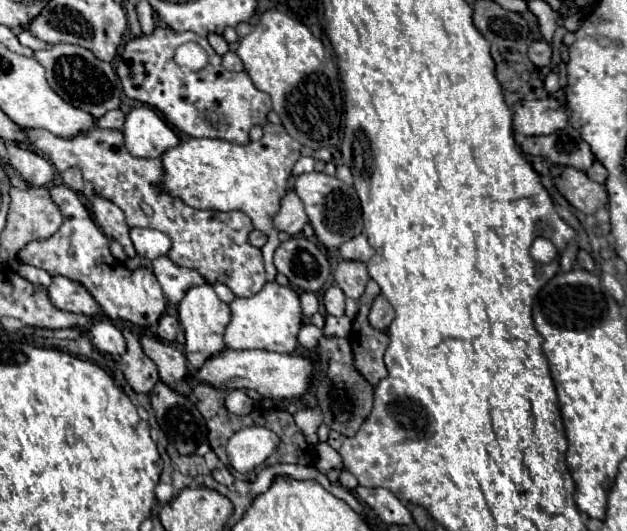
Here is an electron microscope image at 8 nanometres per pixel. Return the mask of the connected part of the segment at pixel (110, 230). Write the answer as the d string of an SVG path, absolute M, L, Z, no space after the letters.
M92 195L90 197L90 205L92 205L92 215L94 215L94 221L96 225L104 231L104 235L108 239L114 239L118 241L128 257L134 257L136 251L132 249L132 241L130 241L130 227L124 223L124 213L120 207L116 207L112 201L100 197L100 195Z

